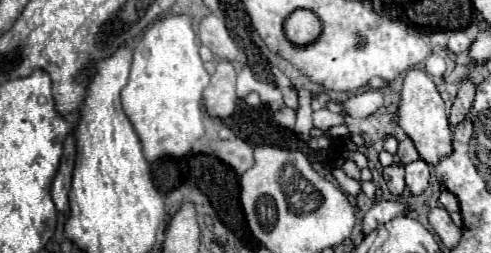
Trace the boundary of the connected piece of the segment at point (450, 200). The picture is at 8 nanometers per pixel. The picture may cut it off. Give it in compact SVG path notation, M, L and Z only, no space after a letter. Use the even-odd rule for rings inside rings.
M444 190L444 192L440 194L440 204L442 204L448 212L458 212L458 210L460 210L458 198L456 198L452 192L448 192L448 190Z

